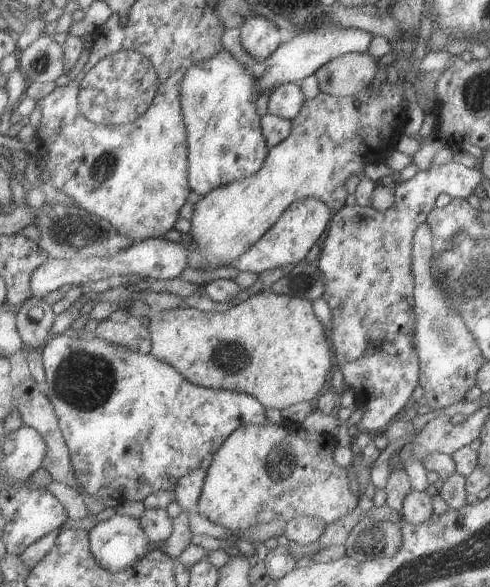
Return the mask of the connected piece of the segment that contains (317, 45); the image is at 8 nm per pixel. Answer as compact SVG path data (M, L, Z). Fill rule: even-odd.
M334 27L327 32L318 29L303 29L299 31L299 36L289 42L282 44L275 54L268 59L257 60L252 57L242 45L240 40L240 28L228 28L223 35L223 44L226 50L232 52L235 58L244 66L251 76L259 83L259 93L262 94L268 89L275 90L282 84L290 82L301 82L309 75L315 74L323 65L330 60L336 59L341 55L350 52L367 52L372 45L371 37L364 30L356 28L338 28Z

